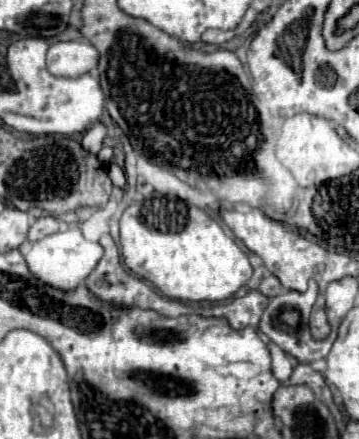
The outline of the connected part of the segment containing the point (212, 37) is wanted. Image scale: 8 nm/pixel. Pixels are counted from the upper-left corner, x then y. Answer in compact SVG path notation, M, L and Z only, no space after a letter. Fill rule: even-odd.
M207 29L205 33L203 33L203 41L205 43L211 43L211 45L221 45L221 43L225 43L225 41L229 41L231 37L235 37L235 33L233 31L221 31L221 29Z

